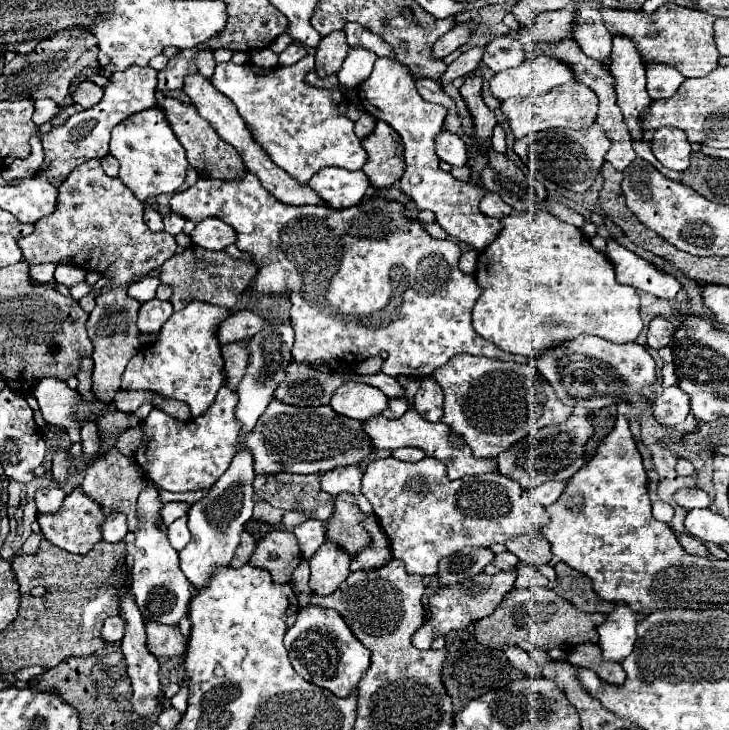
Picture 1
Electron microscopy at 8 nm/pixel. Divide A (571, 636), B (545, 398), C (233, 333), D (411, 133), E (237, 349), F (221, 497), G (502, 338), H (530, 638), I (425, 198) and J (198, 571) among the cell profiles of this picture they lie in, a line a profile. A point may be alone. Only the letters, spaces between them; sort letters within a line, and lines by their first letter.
A H
B
C
D I
E
F J
G

